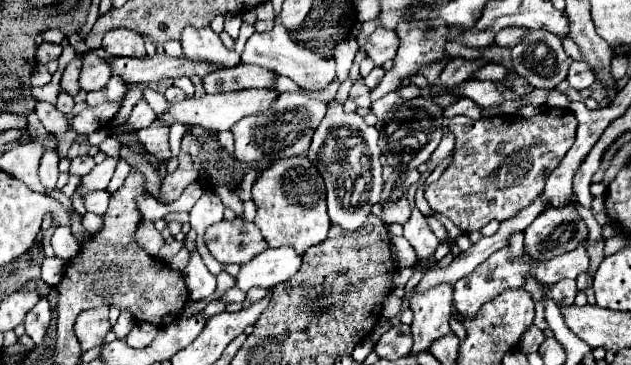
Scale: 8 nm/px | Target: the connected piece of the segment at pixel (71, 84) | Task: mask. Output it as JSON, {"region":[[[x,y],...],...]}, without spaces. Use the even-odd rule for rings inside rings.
{"region":[[[75,57],[63,71],[61,75],[61,87],[69,93],[69,95],[75,95],[79,91],[77,87],[77,79],[79,79],[79,71],[81,71],[81,57]]]}

